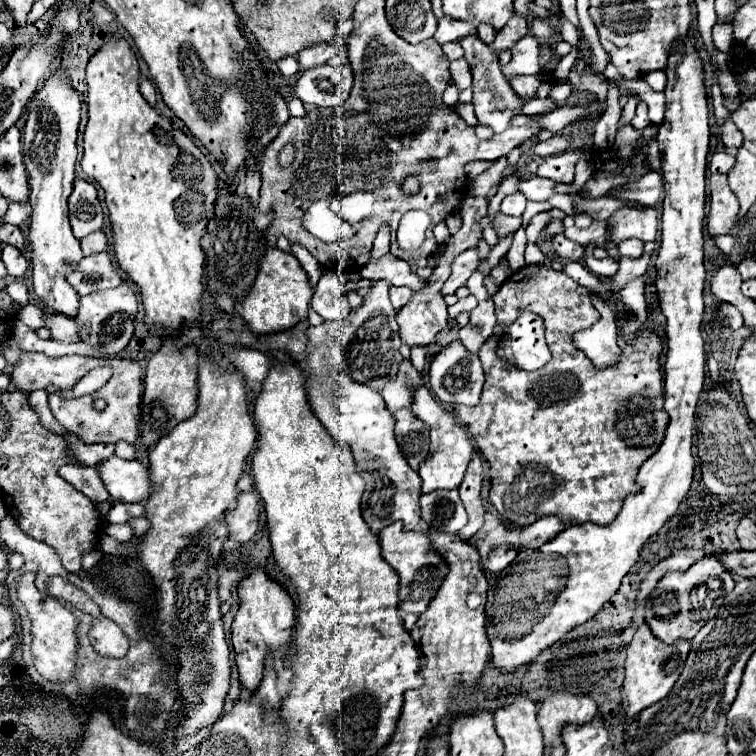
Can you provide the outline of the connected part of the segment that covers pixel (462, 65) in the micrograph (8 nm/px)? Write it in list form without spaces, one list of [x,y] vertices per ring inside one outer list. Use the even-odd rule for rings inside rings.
[[[463,58],[461,60],[453,60],[451,66],[449,66],[449,72],[451,72],[453,84],[459,90],[465,90],[465,88],[471,86],[471,72],[469,72],[469,66],[467,66],[467,62]]]

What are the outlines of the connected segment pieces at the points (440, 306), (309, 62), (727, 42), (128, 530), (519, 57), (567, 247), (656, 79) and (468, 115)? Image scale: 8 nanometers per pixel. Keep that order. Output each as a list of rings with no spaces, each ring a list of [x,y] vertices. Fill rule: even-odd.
[[[439,294],[425,296],[427,300],[419,300],[421,296],[411,296],[411,300],[397,312],[397,324],[399,324],[399,336],[409,346],[427,346],[433,342],[435,334],[447,326],[447,304]]]
[[[317,44],[317,46],[311,46],[311,48],[305,48],[297,60],[299,60],[299,66],[303,70],[309,70],[309,68],[315,68],[319,64],[325,64],[327,60],[331,60],[333,56],[337,54],[337,48],[333,44]]]
[[[717,22],[713,26],[713,42],[717,50],[731,52],[733,48],[733,26],[729,22]]]
[[[109,524],[105,528],[105,534],[109,534],[111,538],[115,538],[119,542],[127,542],[133,536],[133,528],[129,524]]]
[[[527,34],[523,36],[513,48],[511,48],[511,62],[507,64],[505,76],[515,76],[515,74],[537,74],[541,70],[539,58],[541,58],[541,44],[535,36]]]
[[[555,234],[551,240],[549,240],[553,252],[563,258],[563,260],[579,260],[581,254],[583,254],[583,246],[577,244],[577,242],[571,242],[565,238],[565,234]]]
[[[657,70],[657,72],[649,72],[649,74],[645,76],[645,80],[649,82],[649,86],[651,86],[653,90],[657,90],[657,92],[663,92],[663,90],[665,90],[665,84],[667,84],[665,72],[661,72],[661,70]]]
[[[459,102],[459,104],[455,106],[455,112],[457,112],[467,124],[477,124],[477,118],[475,118],[475,114],[473,114],[473,104],[471,104],[471,102]]]

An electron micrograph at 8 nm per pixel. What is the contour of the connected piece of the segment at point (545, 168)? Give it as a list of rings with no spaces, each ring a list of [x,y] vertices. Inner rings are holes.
[[[579,148],[579,150],[569,150],[569,152],[561,152],[555,156],[549,156],[541,162],[537,174],[543,178],[551,178],[555,182],[565,182],[571,184],[574,181],[576,163],[583,154],[587,152],[587,148]]]

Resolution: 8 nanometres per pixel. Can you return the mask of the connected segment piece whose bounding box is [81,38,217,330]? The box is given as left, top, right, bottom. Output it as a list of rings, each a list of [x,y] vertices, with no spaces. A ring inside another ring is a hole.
[[[111,38],[107,40],[89,60],[87,64],[87,86],[89,86],[89,96],[87,96],[87,106],[89,106],[89,122],[85,128],[85,138],[83,138],[83,160],[81,160],[81,170],[95,180],[103,192],[105,192],[105,202],[109,208],[109,216],[111,216],[111,226],[113,226],[113,246],[115,246],[115,258],[119,262],[119,268],[125,270],[125,274],[129,276],[131,282],[135,282],[139,286],[141,298],[143,298],[143,306],[145,306],[145,322],[147,324],[159,324],[163,328],[171,328],[177,330],[183,322],[195,322],[199,318],[201,312],[201,294],[203,294],[203,284],[201,284],[201,276],[203,276],[203,262],[205,262],[205,254],[199,246],[199,238],[203,236],[203,230],[207,226],[207,222],[213,218],[213,202],[217,198],[217,174],[211,168],[211,162],[207,160],[207,156],[193,144],[193,140],[183,134],[181,130],[175,130],[171,126],[171,122],[163,116],[159,116],[149,102],[141,96],[139,92],[139,62],[137,56],[133,54],[133,50],[129,48],[127,40],[123,38]]]

